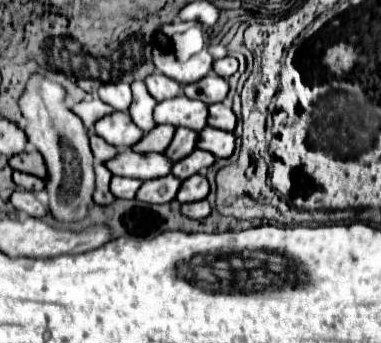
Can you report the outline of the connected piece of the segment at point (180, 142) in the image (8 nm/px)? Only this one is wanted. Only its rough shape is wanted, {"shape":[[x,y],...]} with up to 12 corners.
{"shape":[[178,127],[164,151],[172,161],[196,149],[198,133]]}

